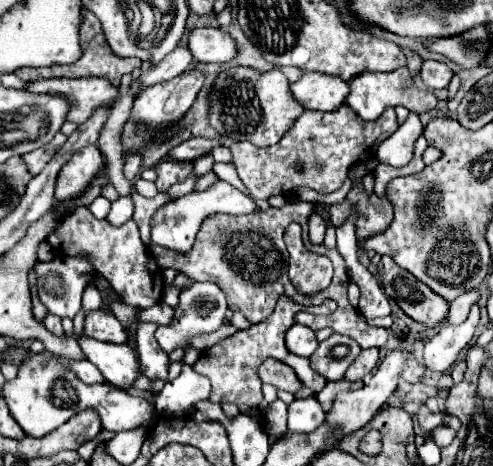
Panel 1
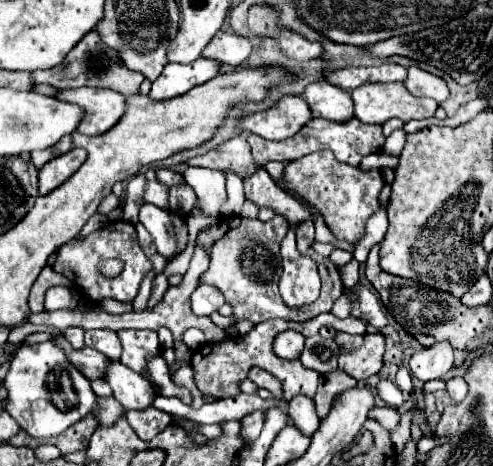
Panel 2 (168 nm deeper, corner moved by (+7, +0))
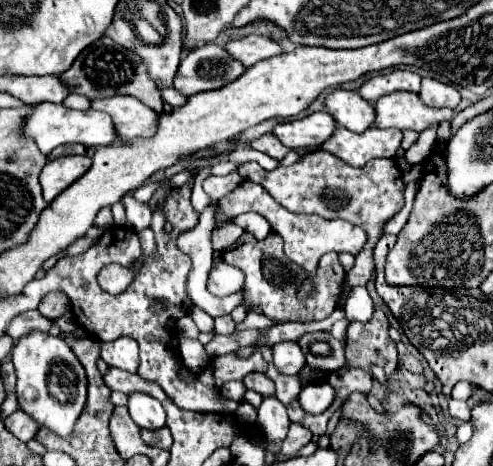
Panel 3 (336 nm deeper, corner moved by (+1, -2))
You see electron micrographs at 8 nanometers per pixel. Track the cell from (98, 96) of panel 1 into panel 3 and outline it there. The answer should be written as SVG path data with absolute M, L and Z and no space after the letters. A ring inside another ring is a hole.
M137 98L93 100L91 108L107 112L113 118L119 134L123 134L123 138L127 138L127 140L137 138L137 136L151 138L157 132L159 114L155 110L147 108Z

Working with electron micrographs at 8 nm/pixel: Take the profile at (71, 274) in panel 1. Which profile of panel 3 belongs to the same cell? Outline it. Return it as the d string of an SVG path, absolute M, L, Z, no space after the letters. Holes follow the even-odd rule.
M219 260L211 272L209 272L209 280L207 280L207 290L213 294L213 296L229 296L229 294L235 294L239 290L243 290L243 282L245 282L245 276L239 268Z

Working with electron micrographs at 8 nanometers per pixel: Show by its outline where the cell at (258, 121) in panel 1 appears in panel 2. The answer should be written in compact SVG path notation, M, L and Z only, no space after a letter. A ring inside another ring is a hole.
M283 96L271 108L243 116L237 122L237 128L265 140L285 140L297 134L311 118L313 112L301 96Z

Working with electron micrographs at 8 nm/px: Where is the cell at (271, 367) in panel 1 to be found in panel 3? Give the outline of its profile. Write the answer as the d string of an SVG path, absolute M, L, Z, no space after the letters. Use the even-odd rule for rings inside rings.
M251 372L251 374L247 374L247 376L243 378L243 384L245 384L245 388L255 390L257 394L263 394L263 396L275 394L275 384L273 384L265 374L261 374L261 372Z

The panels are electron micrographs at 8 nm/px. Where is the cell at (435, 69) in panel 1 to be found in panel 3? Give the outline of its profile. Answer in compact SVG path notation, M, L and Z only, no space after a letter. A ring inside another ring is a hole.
M423 78L423 86L419 96L427 106L433 108L457 108L461 102L461 96L458 89L451 83L437 82L433 78Z

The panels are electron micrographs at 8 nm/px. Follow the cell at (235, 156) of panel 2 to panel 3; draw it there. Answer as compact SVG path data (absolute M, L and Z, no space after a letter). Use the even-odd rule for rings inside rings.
M315 150L313 154L305 154L301 156L301 160L297 160L293 166L277 166L275 170L267 172L263 170L257 162L245 162L239 166L239 176L245 180L253 180L257 184L263 184L269 194L287 210L291 212L303 212L303 214L317 214L321 218L341 218L347 220L355 226L361 226L367 232L367 248L369 248L369 256L373 256L373 248L377 244L377 240L381 238L381 230L383 226L403 208L403 174L397 166L395 160L371 160L367 162L363 168L353 168L347 162L343 162L341 158L333 156L327 150Z

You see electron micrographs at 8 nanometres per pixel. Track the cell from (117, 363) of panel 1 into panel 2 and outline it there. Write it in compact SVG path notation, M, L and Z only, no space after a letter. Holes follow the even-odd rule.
M119 360L107 362L105 380L113 388L115 400L121 402L125 410L145 410L151 406L157 394L147 378L133 372L129 366L125 366Z

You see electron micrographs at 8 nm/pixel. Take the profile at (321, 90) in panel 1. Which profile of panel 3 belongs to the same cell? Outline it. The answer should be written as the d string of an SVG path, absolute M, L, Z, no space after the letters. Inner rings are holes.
M333 90L327 96L327 112L347 130L363 134L375 124L375 106L357 92Z

